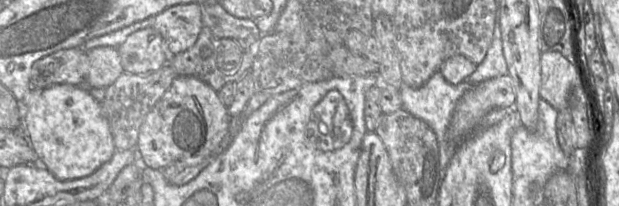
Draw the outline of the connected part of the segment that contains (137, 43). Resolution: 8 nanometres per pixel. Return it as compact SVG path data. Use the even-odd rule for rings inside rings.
M152 27L137 30L117 47L123 72L146 75L169 64L165 39Z

